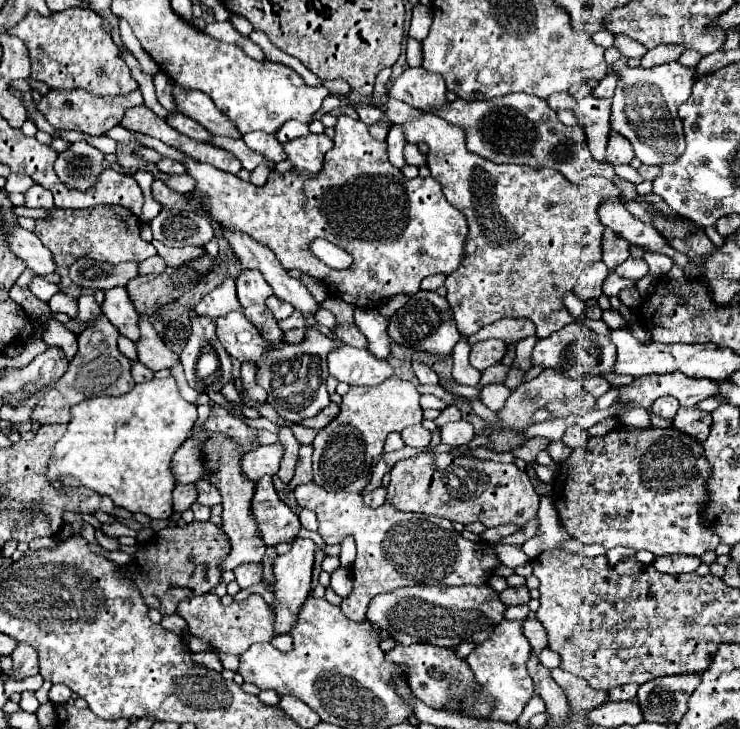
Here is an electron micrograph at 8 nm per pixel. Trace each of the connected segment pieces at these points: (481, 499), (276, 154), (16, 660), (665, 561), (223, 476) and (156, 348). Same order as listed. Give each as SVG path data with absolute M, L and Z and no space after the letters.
M421 452L413 458L399 460L391 470L387 500L407 512L423 512L455 520L461 524L481 522L487 528L515 524L519 530L537 518L539 494L527 474L515 464L499 464L493 460L477 460L455 456L449 452Z
M249 132L243 136L243 142L251 148L257 150L261 156L267 156L271 162L281 162L285 160L285 152L281 148L281 142L273 134L265 132Z
M19 642L11 658L13 658L13 674L17 680L39 674L39 656L31 644Z
M663 556L653 562L653 566L665 574L695 572L699 568L699 564L701 564L701 560L697 556Z
M213 434L203 438L201 442L201 460L207 470L205 480L215 486L223 498L223 530L229 536L231 552L225 560L221 560L221 570L233 570L245 562L261 562L265 554L265 544L261 544L261 536L257 536L257 526L253 524L253 516L249 516L249 500L253 498L255 482L245 478L241 472L241 446L237 440L229 438L227 434Z
M139 314L139 330L141 330L141 336L139 340L135 342L137 346L137 358L143 366L147 366L149 370L157 372L157 370L163 370L163 368L171 368L173 366L173 360L177 360L179 356L173 354L157 336L153 324L149 322L149 316L147 314Z

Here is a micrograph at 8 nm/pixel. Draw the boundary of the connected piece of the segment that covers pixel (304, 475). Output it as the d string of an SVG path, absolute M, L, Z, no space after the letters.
M301 446L301 450L299 450L299 462L297 462L297 468L295 468L295 476L289 482L291 490L297 488L299 484L313 482L313 474L311 474L311 452L313 452L311 446Z

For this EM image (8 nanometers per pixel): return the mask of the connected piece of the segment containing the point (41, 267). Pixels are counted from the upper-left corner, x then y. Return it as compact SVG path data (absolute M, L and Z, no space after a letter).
M25 228L11 232L11 250L19 258L23 258L35 274L49 276L55 272L55 262L53 262L51 250L45 248L43 242L33 232L29 232Z

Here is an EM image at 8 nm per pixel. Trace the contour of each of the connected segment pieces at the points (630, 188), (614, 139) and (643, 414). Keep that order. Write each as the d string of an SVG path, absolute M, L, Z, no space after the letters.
M615 178L613 184L621 190L621 200L623 200L623 202L629 202L629 200L637 200L637 198L639 198L639 194L637 194L637 190L635 190L635 184L625 182L625 180L621 180L621 178Z
M617 132L609 134L609 142L607 142L607 154L605 160L609 164L631 164L633 160L633 148L629 144L629 140L625 140L623 136L619 136Z
M637 408L637 410L629 410L621 416L621 422L625 426L633 426L633 428L649 428L651 426L651 416L645 408Z

